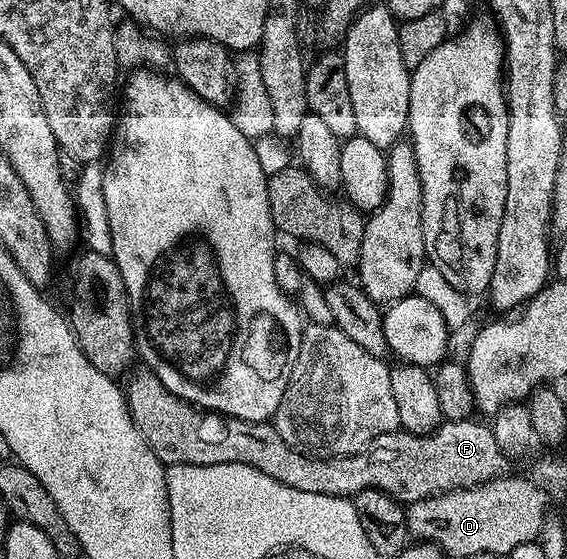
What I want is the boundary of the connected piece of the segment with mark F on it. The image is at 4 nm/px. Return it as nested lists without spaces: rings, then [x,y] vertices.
[[[141,370],[142,372],[131,371],[129,373],[130,381],[124,384],[124,395],[126,397],[126,405],[130,411],[132,422],[136,426],[136,430],[140,430],[140,434],[144,438],[144,442],[152,450],[152,454],[156,454],[156,458],[164,466],[171,464],[195,464],[196,466],[212,466],[213,464],[243,464],[244,466],[252,466],[256,470],[260,470],[264,474],[268,474],[268,478],[276,478],[276,482],[284,482],[284,486],[292,486],[292,490],[308,490],[308,494],[328,494],[329,496],[344,496],[353,498],[360,490],[368,490],[375,488],[384,494],[388,494],[393,500],[397,500],[403,506],[409,506],[426,500],[430,496],[440,496],[444,492],[453,492],[455,488],[475,488],[478,484],[483,484],[489,480],[497,480],[499,476],[507,471],[506,464],[508,458],[497,448],[496,438],[493,437],[493,430],[491,425],[486,422],[485,424],[477,424],[474,418],[466,420],[452,421],[447,420],[438,427],[434,432],[429,432],[427,436],[414,436],[410,432],[397,431],[384,434],[380,438],[376,438],[367,448],[362,452],[357,452],[354,456],[338,456],[335,458],[313,458],[307,456],[303,452],[297,452],[296,449],[290,448],[288,442],[284,442],[278,437],[278,431],[273,426],[273,423],[263,422],[257,424],[256,422],[248,422],[247,420],[237,420],[231,416],[221,416],[218,412],[208,412],[194,405],[184,402],[180,398],[176,398],[174,394],[162,385],[160,380],[149,370]]]

